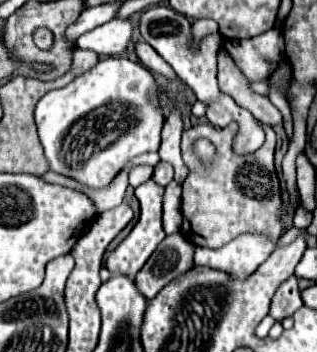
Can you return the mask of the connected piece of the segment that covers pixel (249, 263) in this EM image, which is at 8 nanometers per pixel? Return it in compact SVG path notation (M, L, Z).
M241 235L221 249L195 249L195 265L227 273L231 279L247 279L275 249L275 241L257 235Z

